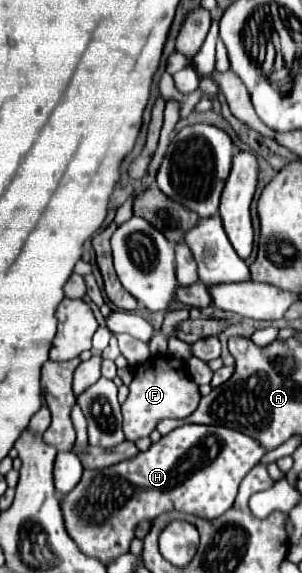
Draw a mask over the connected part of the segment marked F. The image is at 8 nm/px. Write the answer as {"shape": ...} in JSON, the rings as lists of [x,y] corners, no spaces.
{"shape":[[[152,356],[134,370],[130,382],[130,394],[122,404],[124,416],[124,434],[126,440],[136,442],[142,436],[150,436],[156,424],[162,418],[186,418],[190,416],[200,402],[200,392],[194,380],[184,370],[184,362],[172,356]]]}

